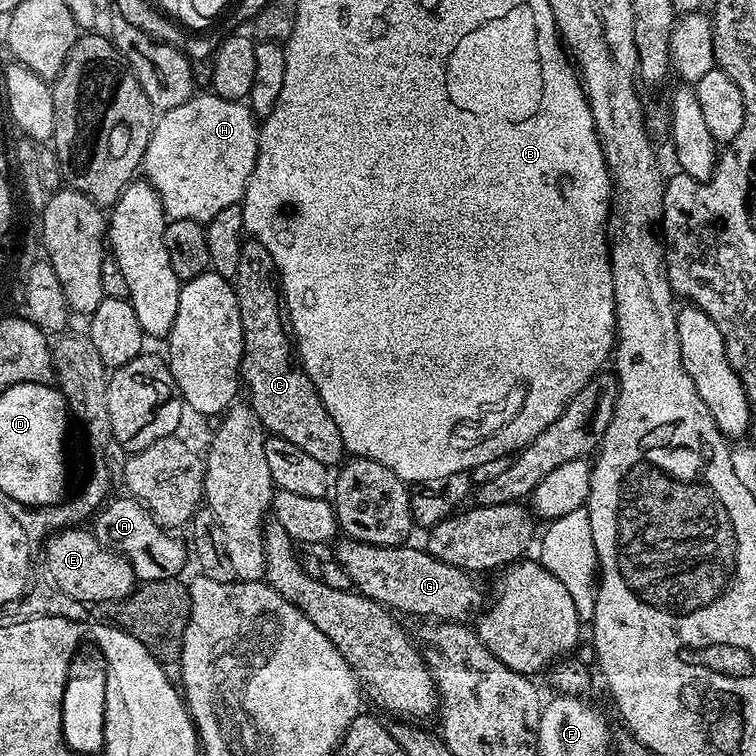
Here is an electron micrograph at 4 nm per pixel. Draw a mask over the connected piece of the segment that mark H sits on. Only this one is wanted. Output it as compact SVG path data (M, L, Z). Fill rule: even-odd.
M193 94L186 102L182 102L182 106L174 106L174 110L159 113L152 127L152 137L146 146L142 172L158 194L168 220L207 222L214 218L214 214L226 210L226 206L240 204L256 165L260 129L251 108L239 100L207 95Z

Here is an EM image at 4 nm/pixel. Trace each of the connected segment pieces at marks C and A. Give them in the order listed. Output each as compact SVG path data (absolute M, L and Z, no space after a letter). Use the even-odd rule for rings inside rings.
M251 238L245 239L234 287L244 335L244 357L240 363L242 384L252 395L250 407L262 422L265 433L294 442L294 446L326 466L339 465L346 456L342 434L338 426L334 426L334 418L330 418L330 410L326 410L314 382L310 382L298 363L288 305L284 303L278 273L266 246Z
M131 498L124 500L109 499L94 517L94 535L105 548L125 556L134 570L137 581L174 580L181 574L184 563L189 563L190 552L179 540L179 535L163 528L138 501Z

